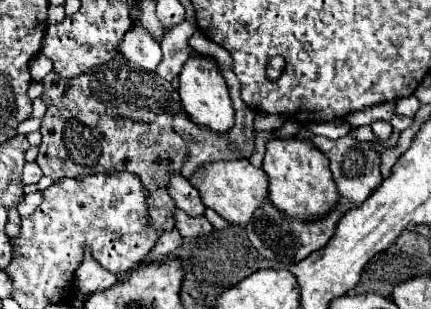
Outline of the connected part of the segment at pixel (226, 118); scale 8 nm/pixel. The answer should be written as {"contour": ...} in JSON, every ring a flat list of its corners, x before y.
{"contour":[[191,56,185,62,179,80,181,80,181,86,179,86,181,104,183,104,183,110,189,116,189,120,193,124,205,126,211,132,217,132,221,136,227,134,235,124,235,110,233,110,233,104,231,104,231,98,229,98,227,84,225,84,221,72,217,70,217,64,209,58]]}

